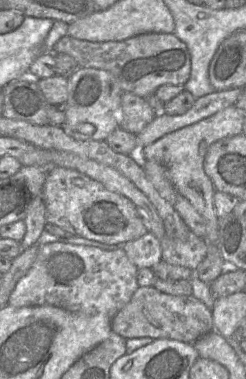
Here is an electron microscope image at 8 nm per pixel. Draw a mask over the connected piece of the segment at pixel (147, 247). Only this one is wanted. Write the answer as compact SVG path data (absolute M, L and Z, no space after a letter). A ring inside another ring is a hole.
M152 232L122 246L129 260L138 268L151 268L162 260L161 244Z

